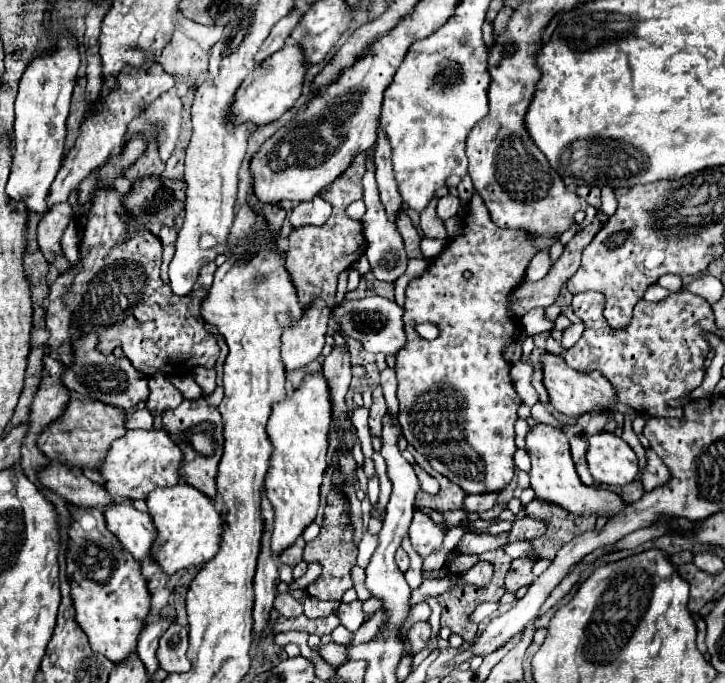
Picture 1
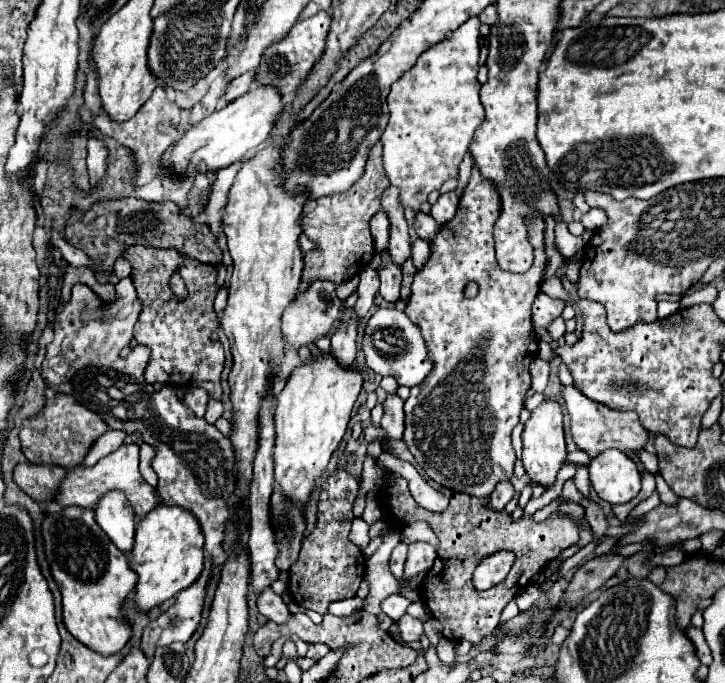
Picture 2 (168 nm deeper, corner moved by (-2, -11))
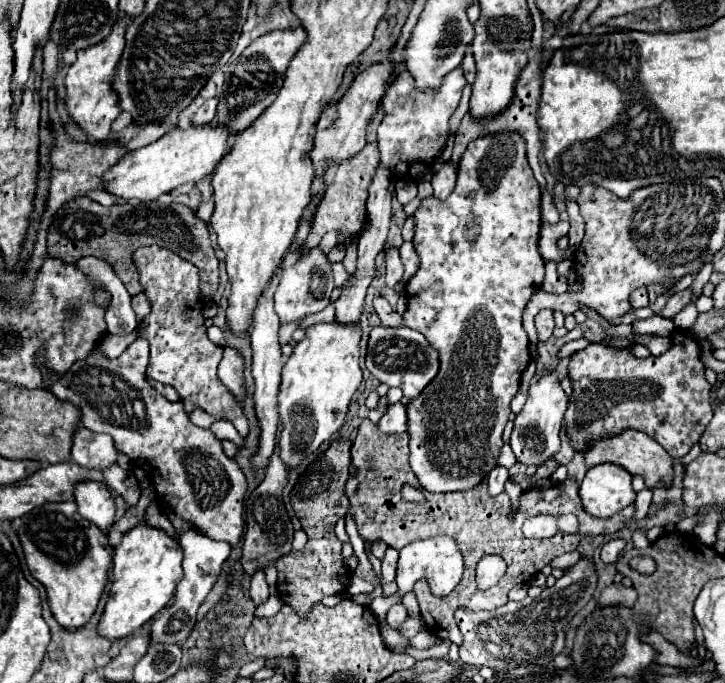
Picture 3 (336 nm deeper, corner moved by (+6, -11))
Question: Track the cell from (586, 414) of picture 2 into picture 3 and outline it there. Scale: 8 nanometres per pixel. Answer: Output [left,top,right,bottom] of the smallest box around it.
[584,429,674,491]

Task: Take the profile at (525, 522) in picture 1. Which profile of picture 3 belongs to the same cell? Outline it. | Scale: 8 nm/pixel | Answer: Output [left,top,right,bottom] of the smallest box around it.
[346,419,634,645]

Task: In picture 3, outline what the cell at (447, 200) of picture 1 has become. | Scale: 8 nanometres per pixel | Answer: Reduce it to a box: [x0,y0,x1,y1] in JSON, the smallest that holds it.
[432,161,456,199]

